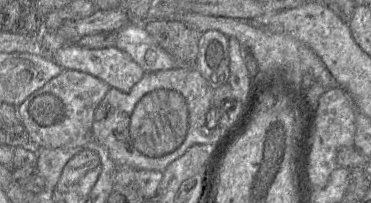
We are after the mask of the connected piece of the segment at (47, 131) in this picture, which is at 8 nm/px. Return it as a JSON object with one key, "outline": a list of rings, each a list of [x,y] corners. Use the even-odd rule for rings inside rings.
{"outline":[[[64,69],[49,80],[16,108],[34,148],[75,148],[94,140],[94,114],[109,89],[103,80],[71,69]]]}

